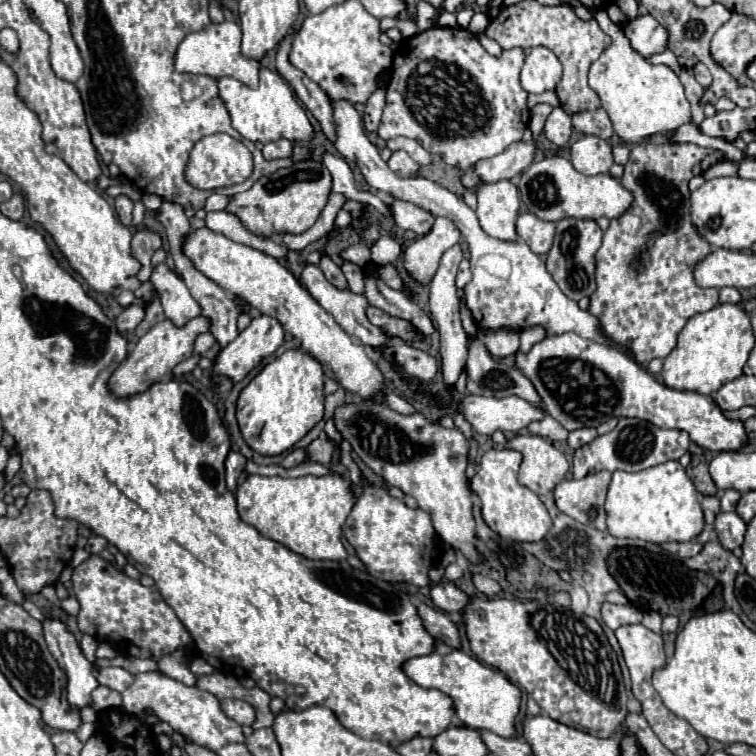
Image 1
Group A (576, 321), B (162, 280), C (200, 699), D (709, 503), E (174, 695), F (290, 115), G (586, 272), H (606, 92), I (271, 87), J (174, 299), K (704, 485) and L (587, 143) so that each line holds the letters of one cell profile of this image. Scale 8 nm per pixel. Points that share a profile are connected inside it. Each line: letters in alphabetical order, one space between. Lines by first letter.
A
B J
C E
D
F I
G
H
K
L

